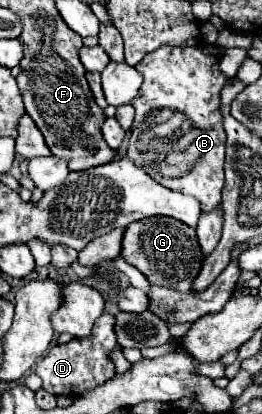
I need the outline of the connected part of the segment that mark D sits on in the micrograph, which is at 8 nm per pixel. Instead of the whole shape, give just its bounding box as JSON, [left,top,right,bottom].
[35,312,123,394]

